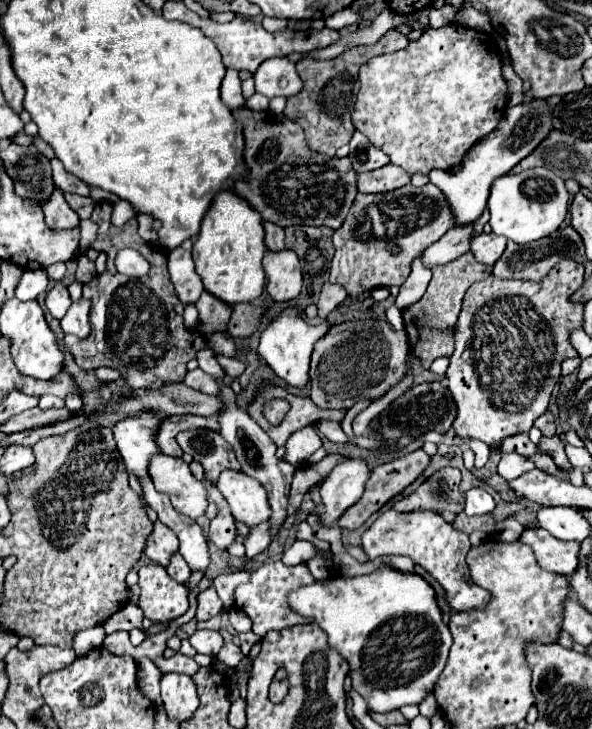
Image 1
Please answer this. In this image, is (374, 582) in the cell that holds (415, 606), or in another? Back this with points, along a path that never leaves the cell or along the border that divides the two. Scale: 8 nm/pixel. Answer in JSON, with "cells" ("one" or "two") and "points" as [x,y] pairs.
{"cells":"one","points":[[395,591]]}

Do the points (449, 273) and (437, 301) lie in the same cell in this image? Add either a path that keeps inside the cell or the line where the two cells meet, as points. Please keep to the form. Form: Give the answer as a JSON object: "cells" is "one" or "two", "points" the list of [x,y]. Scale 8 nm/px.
{"cells":"one","points":[[451,287]]}

